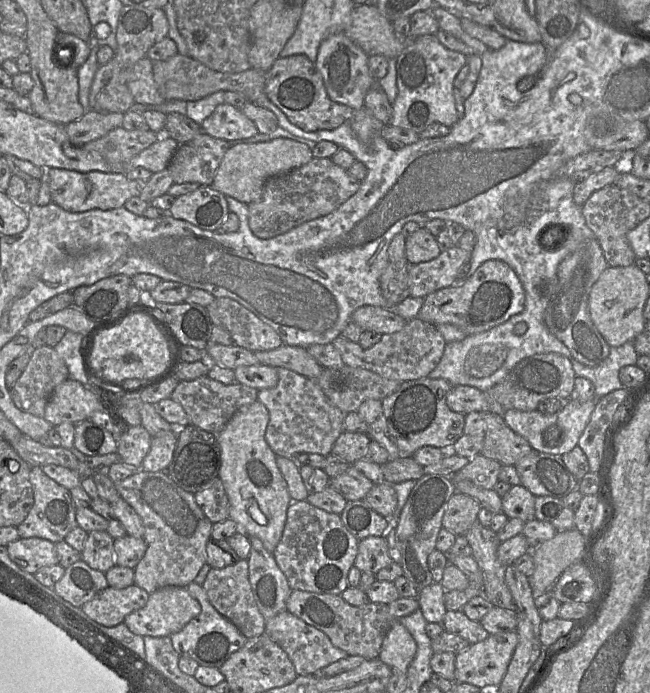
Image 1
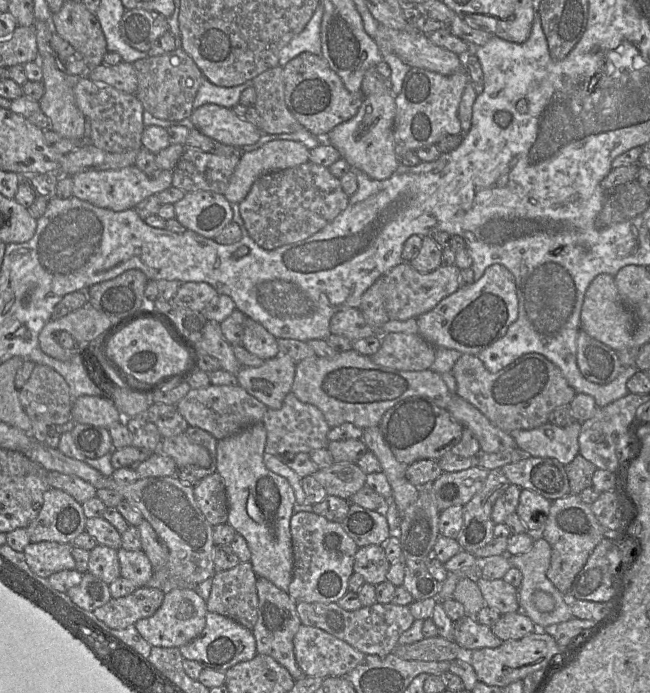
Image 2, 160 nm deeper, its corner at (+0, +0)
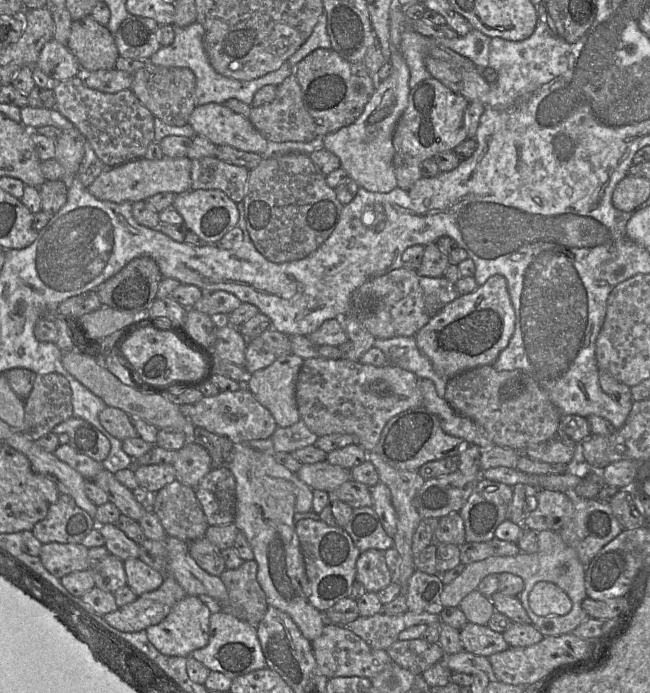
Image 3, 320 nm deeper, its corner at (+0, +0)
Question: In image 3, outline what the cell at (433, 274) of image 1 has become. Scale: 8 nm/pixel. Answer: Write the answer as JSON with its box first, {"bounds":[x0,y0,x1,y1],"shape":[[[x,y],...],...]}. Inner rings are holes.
{"bounds":[345,267,459,339],"shape":[[[401,267],[374,278],[352,294],[345,316],[350,316],[376,339],[415,336],[443,307],[459,296],[456,285],[443,277],[424,277]]]}

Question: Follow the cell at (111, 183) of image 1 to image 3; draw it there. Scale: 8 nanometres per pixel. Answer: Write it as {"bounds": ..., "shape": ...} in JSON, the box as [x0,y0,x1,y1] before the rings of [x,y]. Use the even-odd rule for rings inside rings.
{"bounds":[87,156,192,203],"shape":[[[164,156],[159,160],[143,158],[132,160],[104,170],[87,189],[95,198],[114,203],[139,202],[161,193],[186,193],[191,190],[192,161],[187,156],[170,158]]]}

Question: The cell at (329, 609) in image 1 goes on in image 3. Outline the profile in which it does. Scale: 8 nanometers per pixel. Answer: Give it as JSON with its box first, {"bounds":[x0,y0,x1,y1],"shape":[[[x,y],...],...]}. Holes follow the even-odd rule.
{"bounds":[337,611,441,650],"shape":[[[383,611],[372,616],[358,616],[354,621],[337,624],[354,632],[375,649],[387,650],[398,639],[401,631],[413,625],[441,622],[437,614],[406,611],[402,614],[388,615]]]}

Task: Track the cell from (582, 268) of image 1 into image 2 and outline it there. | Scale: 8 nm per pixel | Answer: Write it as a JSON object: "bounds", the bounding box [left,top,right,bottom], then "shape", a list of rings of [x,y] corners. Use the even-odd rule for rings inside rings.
{"bounds":[576,328,625,385],"shape":[[[581,328],[577,337],[576,359],[582,375],[600,385],[612,382],[625,368],[615,350],[589,336]]]}

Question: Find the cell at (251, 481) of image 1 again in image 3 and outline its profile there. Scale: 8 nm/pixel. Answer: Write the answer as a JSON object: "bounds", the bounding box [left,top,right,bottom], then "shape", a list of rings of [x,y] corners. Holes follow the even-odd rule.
{"bounds":[227,444,326,642],"shape":[[[248,444],[235,445],[227,462],[236,482],[233,524],[246,536],[253,550],[258,565],[257,581],[268,604],[288,614],[311,642],[321,635],[326,617],[309,601],[309,582],[294,524],[296,490],[291,482],[270,477],[260,469],[261,453]]]}

